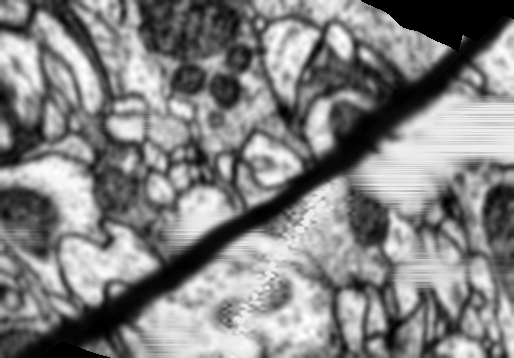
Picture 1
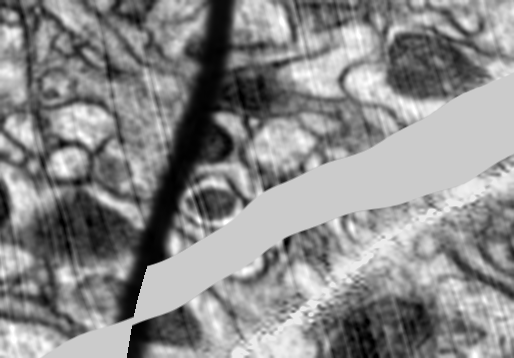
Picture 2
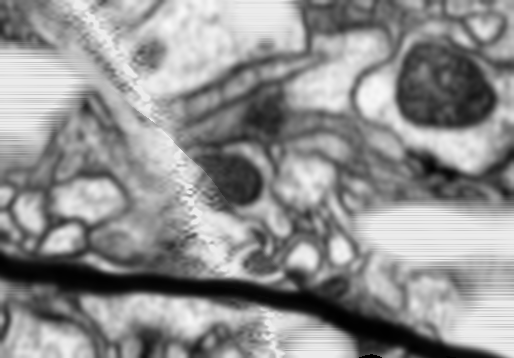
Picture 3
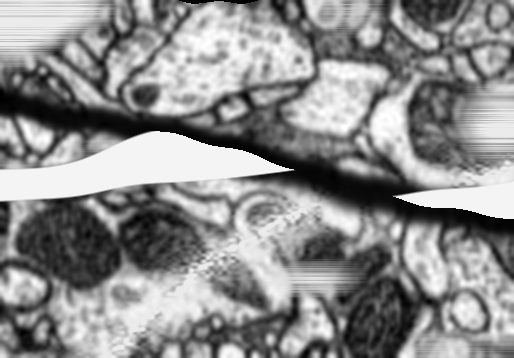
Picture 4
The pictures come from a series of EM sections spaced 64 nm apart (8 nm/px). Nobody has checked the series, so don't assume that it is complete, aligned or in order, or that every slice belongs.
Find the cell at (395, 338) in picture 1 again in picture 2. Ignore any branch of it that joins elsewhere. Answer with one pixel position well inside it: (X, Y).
(42, 40)

